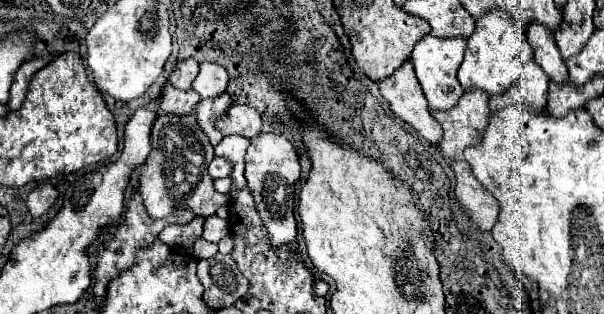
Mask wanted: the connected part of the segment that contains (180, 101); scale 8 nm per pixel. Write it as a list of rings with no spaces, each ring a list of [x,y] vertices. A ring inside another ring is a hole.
[[[167,83],[161,91],[159,101],[161,101],[159,103],[161,109],[165,109],[171,115],[183,117],[183,115],[195,115],[195,107],[201,101],[201,97],[193,89],[191,91],[179,91],[171,83]]]

